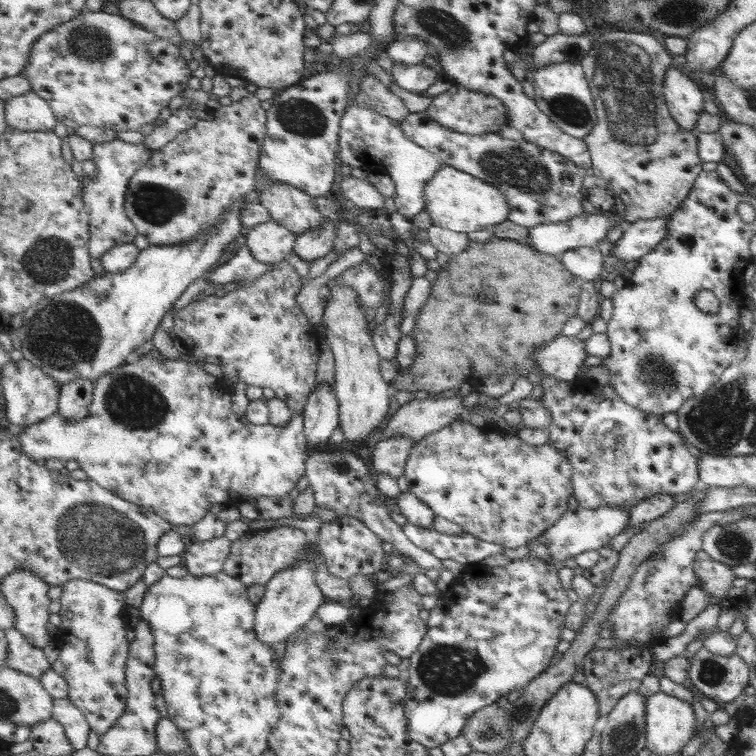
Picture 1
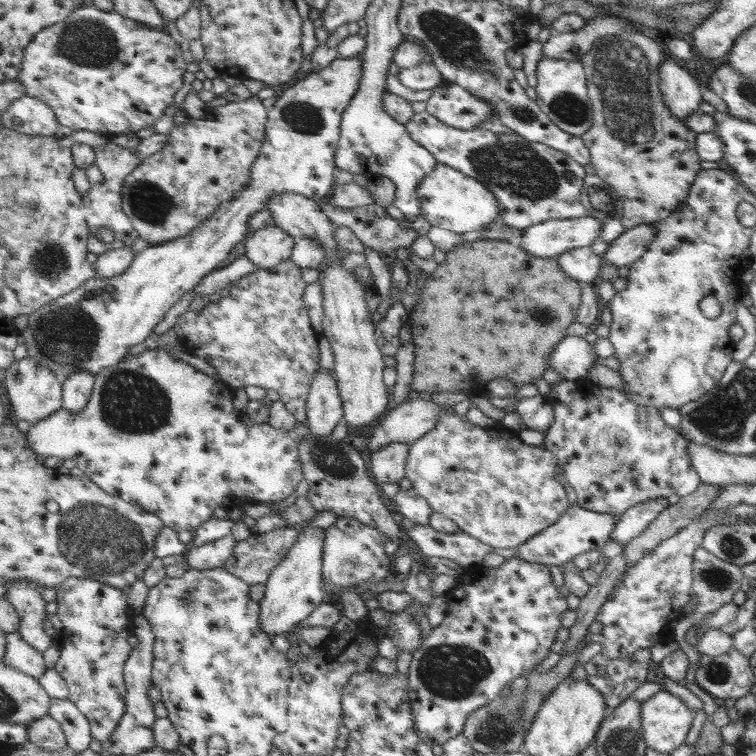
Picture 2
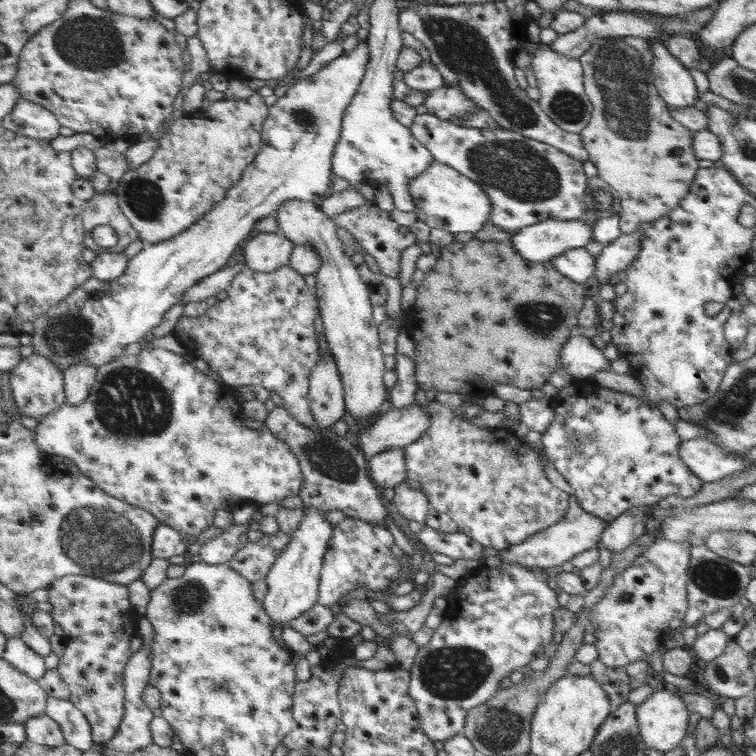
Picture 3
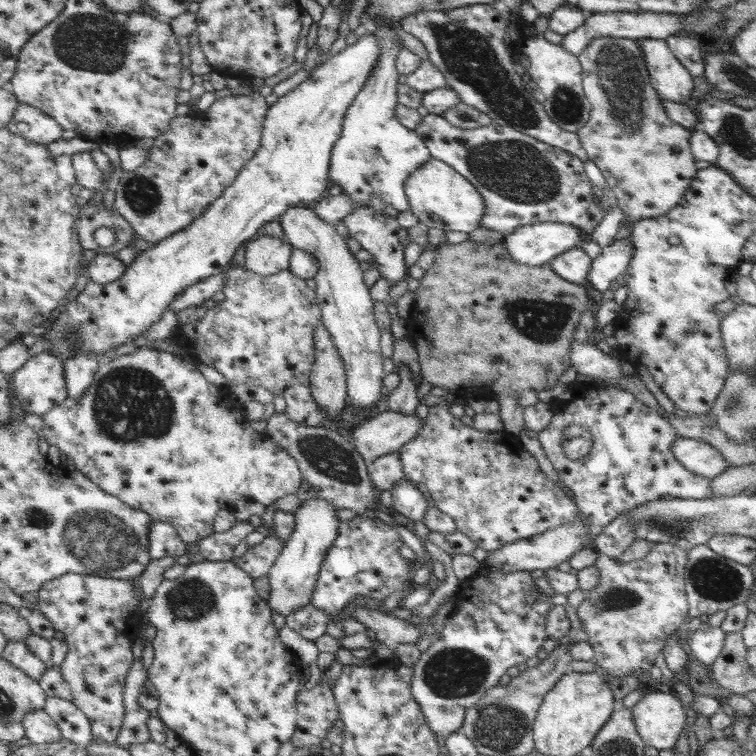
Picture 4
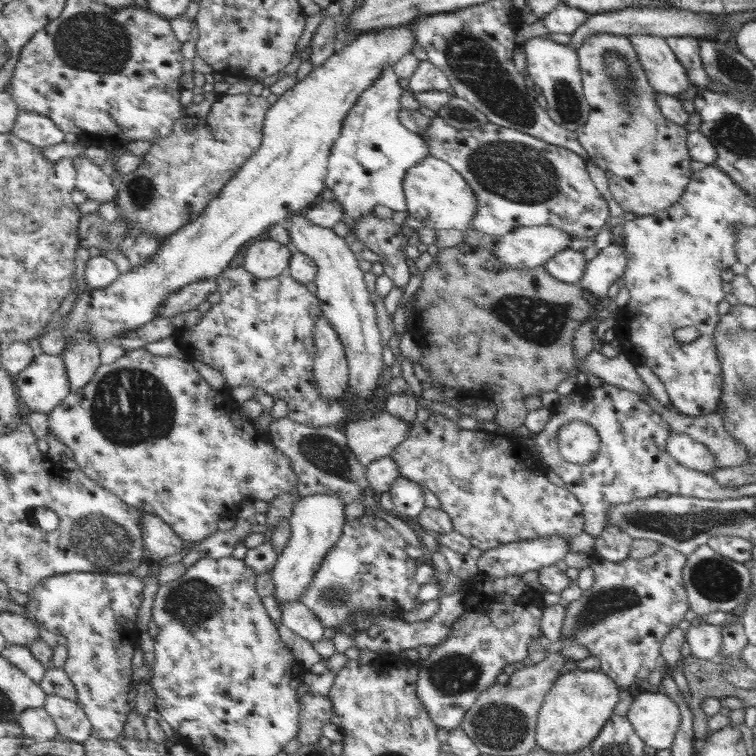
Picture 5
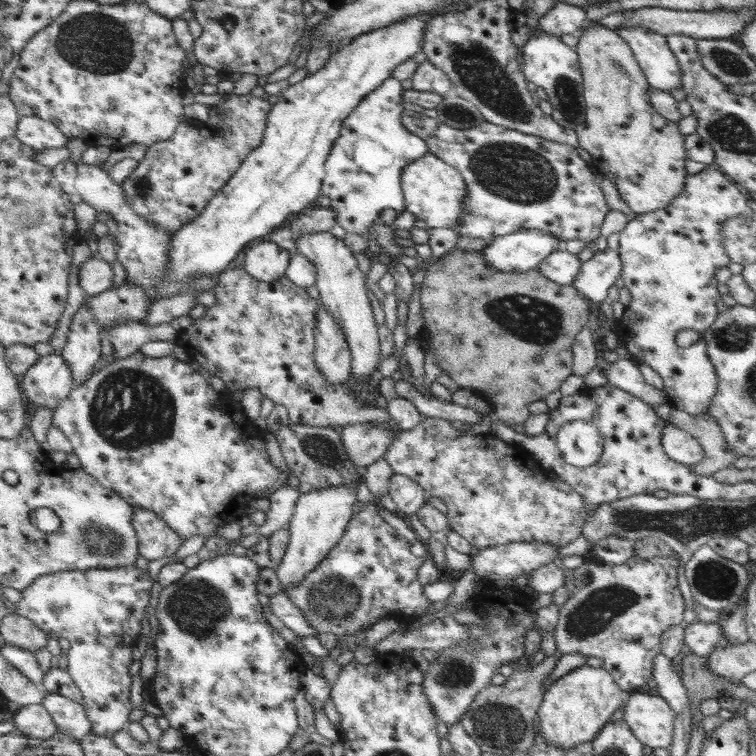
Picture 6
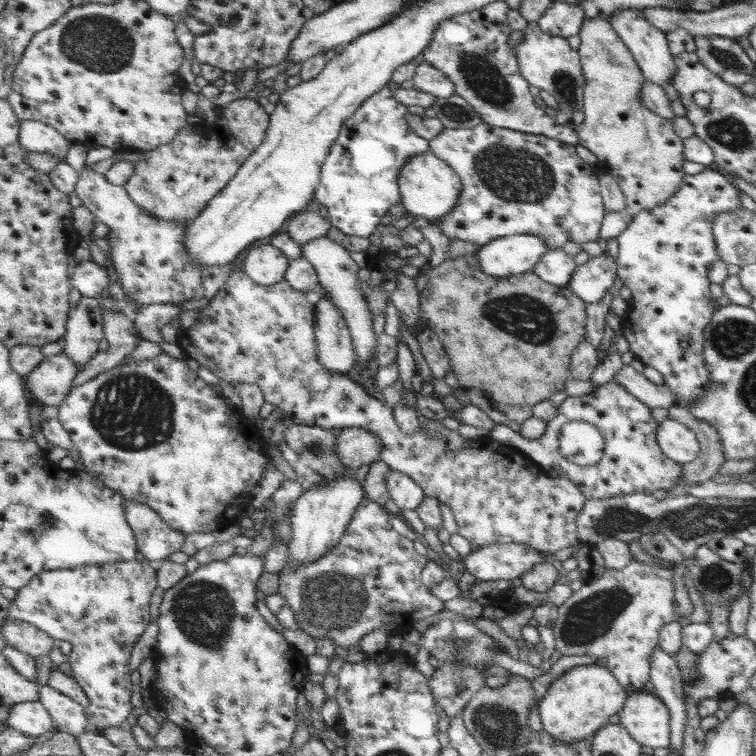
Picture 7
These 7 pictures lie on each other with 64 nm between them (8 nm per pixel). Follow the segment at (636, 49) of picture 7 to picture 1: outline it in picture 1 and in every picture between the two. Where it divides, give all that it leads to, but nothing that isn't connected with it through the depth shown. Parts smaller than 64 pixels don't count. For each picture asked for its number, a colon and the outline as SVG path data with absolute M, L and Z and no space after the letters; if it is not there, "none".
1: M677 68L667 70L663 80L663 96L667 110L679 130L689 134L697 132L697 120L705 112L703 110L705 94L707 92L697 82L693 82L685 74L679 74Z
2: M667 56L667 60L659 66L659 92L663 104L671 110L677 122L683 124L687 118L691 118L691 114L699 112L699 106L703 102L699 80L691 78L671 56Z
3: M651 40L653 44L653 84L657 88L659 98L667 104L667 108L673 110L685 110L685 108L693 108L693 104L697 102L697 90L695 84L687 72L685 66L681 66L681 62L677 58L673 58L667 48L665 48L665 40Z
4: M637 40L641 46L651 88L659 94L663 102L675 102L685 106L693 100L693 76L683 68L683 64L671 54L665 40Z
5: M635 34L629 38L629 42L633 44L643 72L657 94L665 94L679 100L679 96L691 88L685 68L671 52L665 38Z
6: M621 28L617 34L629 44L633 56L653 90L679 90L681 68L675 54L669 50L665 36L645 28Z

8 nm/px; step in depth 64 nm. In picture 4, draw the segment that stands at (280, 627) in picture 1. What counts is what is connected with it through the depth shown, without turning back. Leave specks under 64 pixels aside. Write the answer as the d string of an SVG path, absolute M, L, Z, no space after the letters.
M311 500L303 504L293 506L297 514L297 528L283 548L283 554L275 562L275 566L269 570L269 582L271 582L271 594L267 596L267 606L273 612L273 616L289 618L297 610L311 606L315 600L315 592L319 586L323 562L327 562L327 554L331 552L331 546L335 546L335 540L339 538L339 524L337 522L337 510L331 506L331 502L323 500Z

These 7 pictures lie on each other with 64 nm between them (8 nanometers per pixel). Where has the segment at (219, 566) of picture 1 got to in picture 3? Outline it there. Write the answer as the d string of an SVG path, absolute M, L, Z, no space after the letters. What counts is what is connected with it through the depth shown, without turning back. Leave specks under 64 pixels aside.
M253 524L249 526L235 526L231 532L225 532L223 536L213 538L211 542L207 542L203 548L193 550L189 556L189 564L199 562L199 564L211 564L211 566L221 566L227 564L235 558L235 554L241 550L241 540L239 534L247 532L249 528L253 528Z

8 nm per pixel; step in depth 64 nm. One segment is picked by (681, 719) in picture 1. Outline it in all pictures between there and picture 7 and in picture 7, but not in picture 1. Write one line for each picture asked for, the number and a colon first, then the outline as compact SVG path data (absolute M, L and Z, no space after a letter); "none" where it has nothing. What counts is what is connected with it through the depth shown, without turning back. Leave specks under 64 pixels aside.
2: M663 690L641 702L641 728L647 748L671 754L675 748L685 744L693 716L691 708Z
3: M657 690L635 708L641 740L647 748L669 752L687 736L691 712L671 690Z
4: M653 692L643 696L633 708L633 722L645 746L671 750L685 730L685 710L681 700L669 692Z
5: M639 694L629 706L627 718L645 746L667 750L679 730L681 710L669 694Z
6: M645 690L631 692L623 720L629 730L649 748L669 748L673 742L675 710L661 696L649 696Z
7: M643 690L627 694L623 708L617 712L619 722L631 734L635 742L649 748L667 748L671 746L669 730L669 708L657 698L649 696Z

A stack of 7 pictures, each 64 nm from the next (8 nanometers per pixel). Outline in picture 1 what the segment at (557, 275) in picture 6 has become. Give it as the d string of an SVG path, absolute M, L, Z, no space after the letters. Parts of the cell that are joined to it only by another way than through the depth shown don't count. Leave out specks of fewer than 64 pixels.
M581 246L573 250L565 250L559 254L559 260L563 262L565 270L573 274L579 282L593 282L603 272L603 256L597 250L597 246Z

